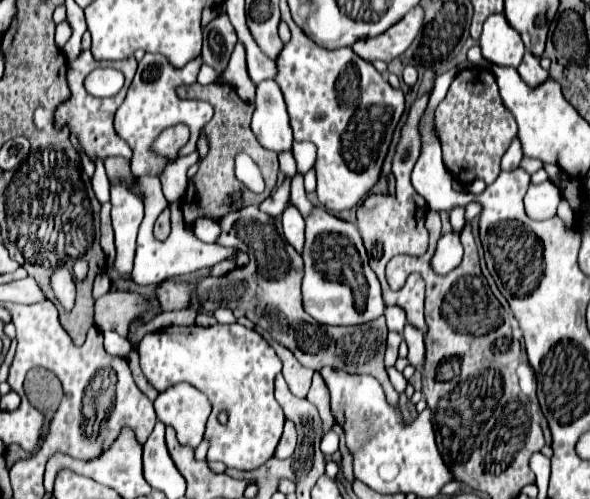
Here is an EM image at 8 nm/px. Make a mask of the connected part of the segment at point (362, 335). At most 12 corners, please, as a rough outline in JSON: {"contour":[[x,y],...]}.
{"contour":[[249,235],[249,265],[199,279],[203,311],[225,305],[309,369],[373,375],[385,317],[323,327],[303,311],[301,255]]}

